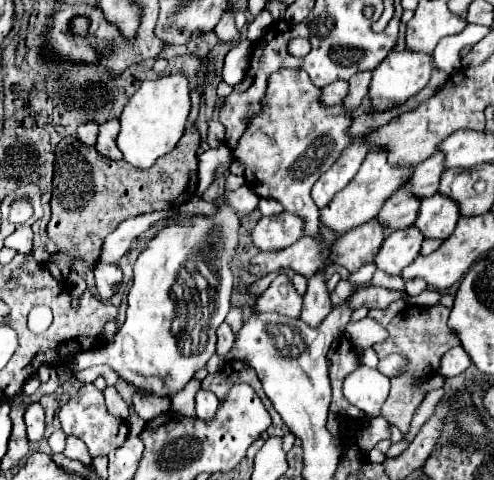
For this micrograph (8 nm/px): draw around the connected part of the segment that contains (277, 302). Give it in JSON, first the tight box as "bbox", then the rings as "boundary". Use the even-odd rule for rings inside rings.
{"bbox":[251,274,303,318],"boundary":[[[279,274],[271,282],[271,286],[255,300],[251,310],[255,314],[277,312],[287,318],[297,318],[301,312],[301,304],[303,304],[303,296],[297,294],[297,290],[293,288],[293,284],[285,274]]]}

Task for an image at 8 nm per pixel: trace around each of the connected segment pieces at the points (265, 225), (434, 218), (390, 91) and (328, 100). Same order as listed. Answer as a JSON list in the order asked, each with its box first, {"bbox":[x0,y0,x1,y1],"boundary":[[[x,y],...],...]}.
[{"bbox":[251,212,303,252],"boundary":[[[289,212],[265,216],[251,228],[251,240],[261,252],[277,252],[303,236],[303,222]]]},{"bbox":[415,194,459,238],"boundary":[[[435,194],[431,198],[423,198],[419,206],[419,218],[415,220],[415,228],[425,236],[425,238],[449,238],[457,220],[459,220],[459,208],[457,204],[443,196]]]},{"bbox":[369,52,433,112],"boundary":[[[391,52],[375,70],[373,78],[369,84],[369,100],[371,100],[371,110],[373,112],[387,112],[391,108],[397,108],[405,104],[411,96],[421,92],[425,84],[429,82],[433,72],[433,56],[429,54],[419,54],[419,52]]]},{"bbox":[321,80,349,106],"boundary":[[[337,80],[337,82],[333,82],[333,84],[329,84],[329,86],[325,86],[321,92],[321,100],[327,104],[327,106],[331,106],[331,104],[341,104],[341,100],[347,96],[347,90],[349,90],[349,82],[345,82],[345,80]]]}]

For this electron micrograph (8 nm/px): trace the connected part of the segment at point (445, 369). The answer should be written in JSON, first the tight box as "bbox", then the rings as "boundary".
{"bbox":[439,346,471,378],"boundary":[[[455,346],[451,350],[447,350],[441,358],[441,366],[439,366],[439,374],[443,372],[445,378],[449,376],[459,376],[461,372],[465,372],[471,366],[471,358],[467,356],[467,352],[461,346]]]}

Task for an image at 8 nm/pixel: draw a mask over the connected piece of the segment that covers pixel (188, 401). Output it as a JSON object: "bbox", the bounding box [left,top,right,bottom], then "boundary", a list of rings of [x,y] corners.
{"bbox":[171,380,201,417],"boundary":[[[190,380],[185,387],[171,399],[171,410],[183,416],[196,417],[195,395],[201,389],[201,382]]]}

